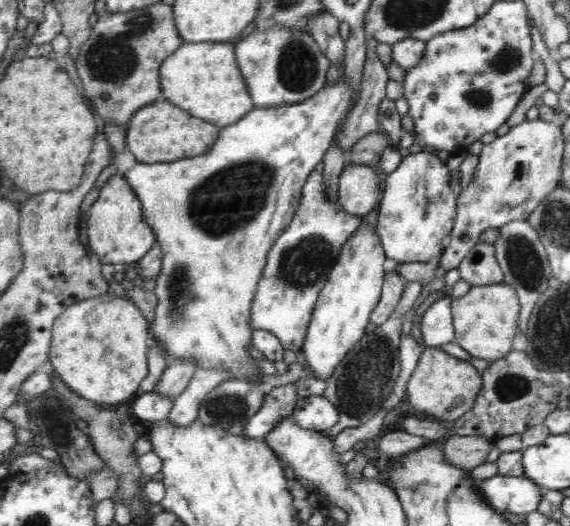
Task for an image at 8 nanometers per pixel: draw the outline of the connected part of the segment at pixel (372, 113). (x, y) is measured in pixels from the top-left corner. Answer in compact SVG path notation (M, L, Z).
M370 36L366 40L366 59L365 66L363 69L363 77L360 88L360 96L358 96L358 100L354 103L354 107L348 113L348 117L345 119L344 128L342 129L342 133L338 135L338 141L333 141L334 144L338 144L342 151L347 150L358 141L360 138L368 135L372 132L380 132L381 129L378 126L378 104L386 97L386 84L388 83L388 71L384 66L384 63L378 58L376 54L376 45L378 45L379 41L376 38Z

